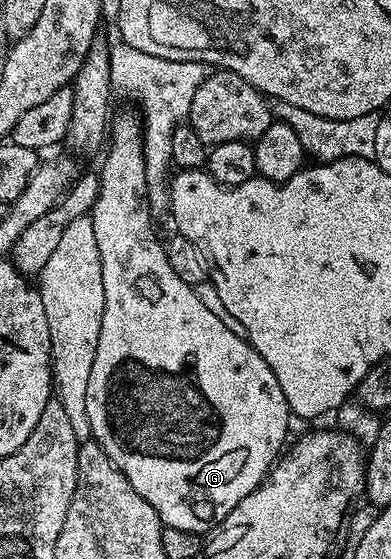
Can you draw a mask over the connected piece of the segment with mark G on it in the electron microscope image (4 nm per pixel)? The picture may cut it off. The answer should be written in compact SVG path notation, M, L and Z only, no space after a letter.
M123 113L118 117L119 114L109 125L109 148L106 150L106 153L108 152L107 158L103 161L103 170L98 170L97 173L99 178L99 194L95 200L95 206L91 208L89 214L93 223L93 231L97 234L97 251L101 251L101 279L105 283L105 315L101 319L101 335L97 339L97 355L93 355L93 371L89 374L89 391L85 391L85 411L89 415L91 437L105 451L105 455L109 455L109 459L113 459L113 463L125 475L125 479L129 479L129 483L133 483L133 491L137 491L137 495L141 495L141 499L145 499L145 503L149 503L149 507L153 507L153 511L157 511L157 515L163 520L164 526L177 527L181 531L193 531L194 533L203 535L208 531L214 530L225 519L225 515L229 515L229 511L233 511L233 507L237 507L237 503L241 503L241 499L245 499L245 495L249 495L263 484L263 478L271 472L277 458L284 452L285 444L283 445L283 440L287 437L287 417L289 418L287 400L281 391L281 383L277 383L277 375L273 375L273 371L269 369L269 363L265 363L265 359L261 359L259 352L251 346L251 342L246 337L235 335L221 319L213 315L212 311L209 311L196 295L196 286L185 283L185 279L181 279L180 275L173 271L173 267L170 266L164 242L162 240L159 242L157 235L159 233L156 226L152 224L150 209L147 206L146 163L145 155L143 154L144 126L141 124L140 118L138 116L135 118L131 113Z

